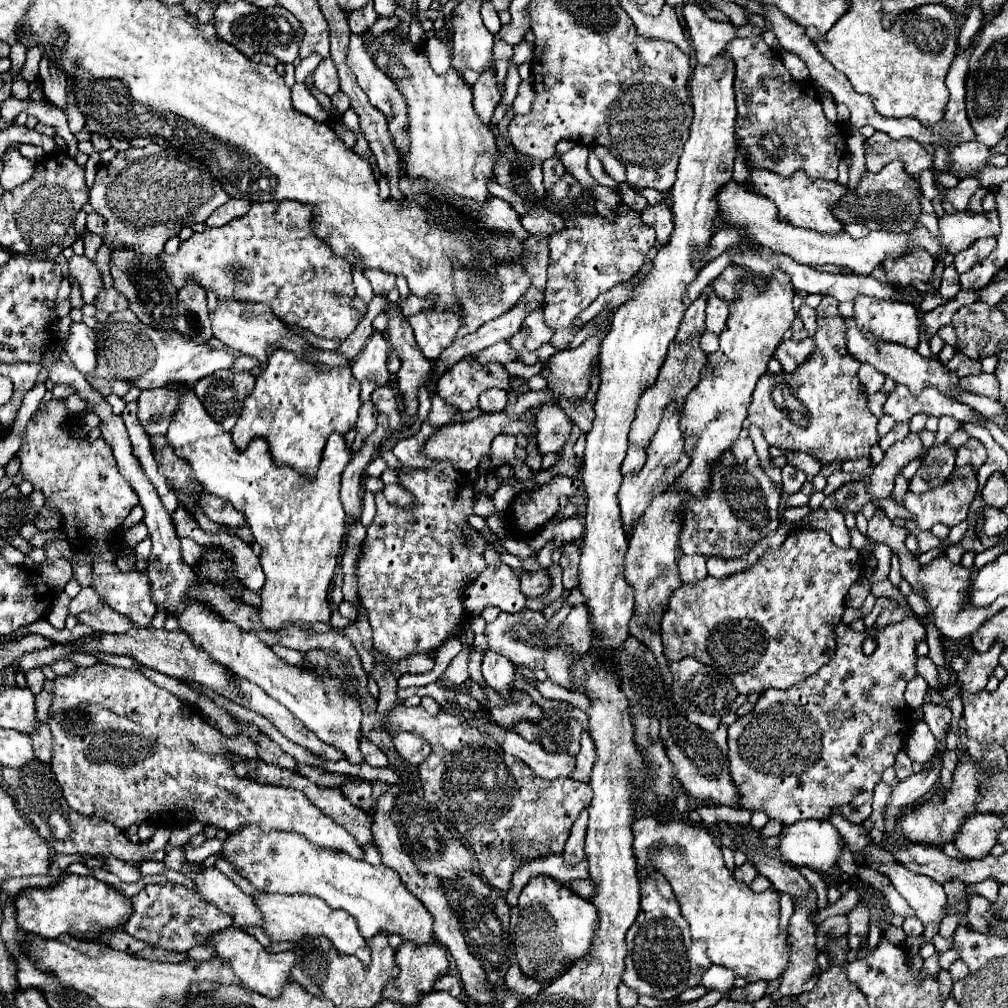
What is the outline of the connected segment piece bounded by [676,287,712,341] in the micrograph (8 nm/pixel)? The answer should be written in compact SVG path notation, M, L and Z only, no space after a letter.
M706 287L706 291L686 309L684 313L684 321L680 323L680 329L676 333L676 341L688 341L688 337L694 337L696 333L704 333L706 331L706 293L712 293L712 287Z

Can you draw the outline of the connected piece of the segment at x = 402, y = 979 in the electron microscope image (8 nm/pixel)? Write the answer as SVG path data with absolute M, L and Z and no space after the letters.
M402 941L402 945L396 949L396 963L400 967L400 973L392 981L388 981L388 985L382 989L382 995L410 1005L414 1005L422 993L432 991L434 981L448 973L446 949L436 941L430 941L428 945L412 945L412 941Z

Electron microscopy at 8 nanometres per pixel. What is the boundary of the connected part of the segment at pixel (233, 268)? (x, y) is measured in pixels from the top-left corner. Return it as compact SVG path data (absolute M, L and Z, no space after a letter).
M298 201L252 203L250 211L244 217L238 217L236 221L230 221L224 227L206 227L206 231L202 233L194 233L188 241L180 243L176 255L164 253L160 257L160 263L162 269L166 269L166 275L170 277L176 289L182 289L188 281L194 281L202 289L212 289L220 301L224 299L224 301L266 303L284 323L302 327L324 339L342 341L358 327L363 317L360 311L342 304L342 301L354 297L352 265L348 265L344 257L336 257L328 247L328 243L312 235L310 221L312 221L312 207L300 205Z

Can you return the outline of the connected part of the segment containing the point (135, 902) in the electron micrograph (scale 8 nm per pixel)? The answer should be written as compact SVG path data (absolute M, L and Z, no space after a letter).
M148 883L130 901L132 913L122 929L128 935L164 951L184 953L196 945L204 945L212 937L212 933L228 929L232 925L232 917L222 913L216 905L202 901L196 891L186 889L178 883Z

